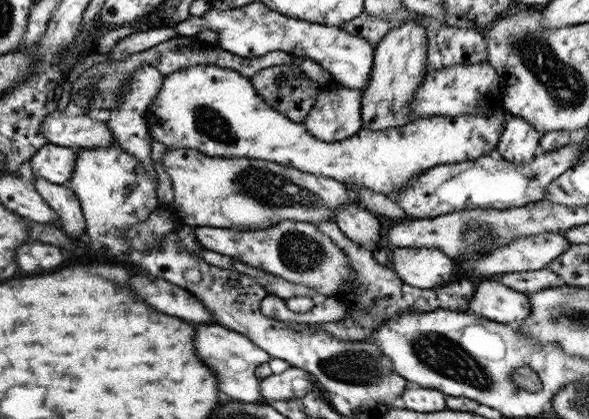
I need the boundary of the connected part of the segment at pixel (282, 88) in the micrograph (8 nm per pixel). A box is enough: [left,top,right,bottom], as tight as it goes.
[250,64,320,124]

